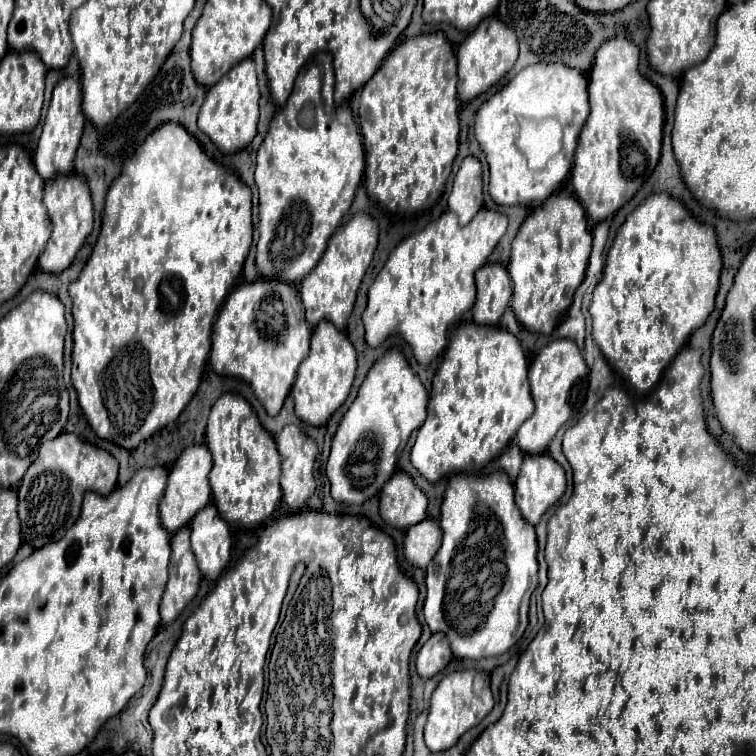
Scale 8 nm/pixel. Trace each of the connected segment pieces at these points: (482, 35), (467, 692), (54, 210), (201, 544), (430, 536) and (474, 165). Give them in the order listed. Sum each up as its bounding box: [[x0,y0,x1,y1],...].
[[458,18,518,102],[424,670,494,752],[38,172,94,272],[190,502,230,580],[404,518,442,568],[448,156,482,224]]

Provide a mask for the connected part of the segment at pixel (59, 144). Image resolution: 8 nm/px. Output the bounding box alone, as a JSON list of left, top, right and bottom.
[34,76,86,180]

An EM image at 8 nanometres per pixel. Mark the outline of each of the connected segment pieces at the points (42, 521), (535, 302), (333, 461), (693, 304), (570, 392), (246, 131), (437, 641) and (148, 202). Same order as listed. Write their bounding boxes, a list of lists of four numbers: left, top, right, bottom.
[[18,432,118,548],[508,190,592,334],[326,346,426,504],[590,194,722,390],[516,338,588,454],[198,58,260,154],[416,632,452,678],[70,122,252,448]]

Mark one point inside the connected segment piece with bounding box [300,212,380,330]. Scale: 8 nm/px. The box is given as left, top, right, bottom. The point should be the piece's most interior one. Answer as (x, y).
(328, 293)

